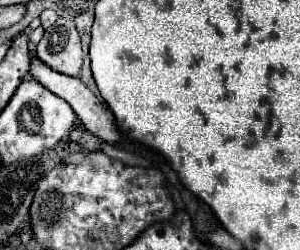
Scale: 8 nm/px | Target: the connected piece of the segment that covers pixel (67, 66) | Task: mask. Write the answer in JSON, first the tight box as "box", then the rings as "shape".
{"box":[36,18,82,76],"shape":[[[58,18],[56,24],[44,32],[44,38],[36,46],[36,56],[56,72],[62,72],[68,76],[78,76],[80,68],[82,68],[82,42],[80,42],[76,24],[68,18]]]}

